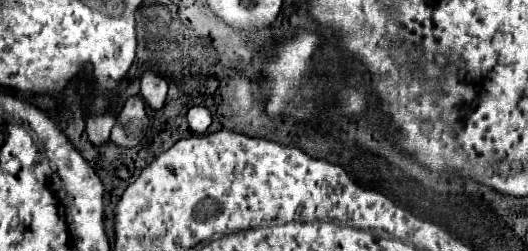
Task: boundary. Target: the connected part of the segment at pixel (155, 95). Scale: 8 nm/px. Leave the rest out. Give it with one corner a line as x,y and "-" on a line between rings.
143,72
141,76
141,96
153,110
161,110
167,96
167,82
155,72

